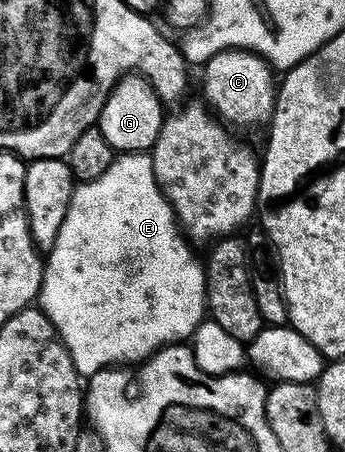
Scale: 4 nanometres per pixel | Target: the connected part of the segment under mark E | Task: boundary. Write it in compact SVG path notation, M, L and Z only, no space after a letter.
M143 152L118 155L112 166L103 174L99 174L99 178L86 180L74 187L67 218L63 218L63 226L59 226L59 234L52 248L48 249L47 259L43 264L39 307L51 318L51 322L57 328L57 333L61 335L61 341L65 343L71 354L73 365L77 367L82 377L94 376L103 368L136 365L142 360L149 359L154 352L158 352L166 344L185 342L192 337L193 331L197 329L202 320L206 319L207 305L205 303L205 270L199 260L197 264L196 258L189 253L188 247L190 248L190 245L178 225L176 216L173 215L173 207L165 201L161 187L155 182L152 155Z

